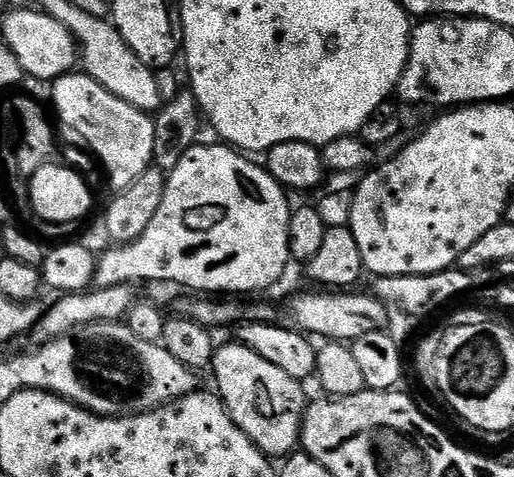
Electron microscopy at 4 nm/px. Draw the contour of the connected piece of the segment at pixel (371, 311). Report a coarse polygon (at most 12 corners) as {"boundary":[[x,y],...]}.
{"boundary":[[310,290],[285,327],[326,342],[385,329],[387,305],[358,290]]}

